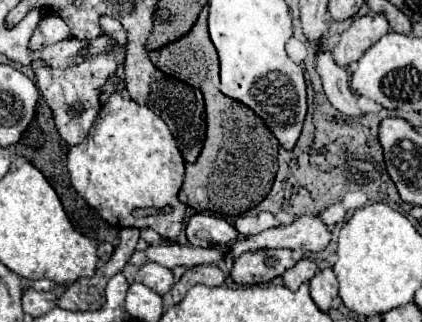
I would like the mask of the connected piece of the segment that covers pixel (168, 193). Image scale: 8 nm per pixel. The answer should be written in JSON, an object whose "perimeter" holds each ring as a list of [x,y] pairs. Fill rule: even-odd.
{"perimeter":[[[117,90],[109,96],[107,102],[101,104],[97,112],[97,120],[89,130],[87,142],[81,142],[73,146],[67,154],[67,170],[71,178],[71,186],[77,190],[77,194],[99,214],[117,228],[153,228],[163,238],[177,238],[183,216],[185,216],[185,204],[177,200],[177,192],[183,182],[185,172],[185,160],[177,148],[177,142],[167,128],[167,124],[155,116],[145,104],[137,104],[131,98],[125,96],[123,90]],[[153,206],[157,210],[163,210],[165,206],[171,208],[169,214],[159,214],[153,224],[153,220],[147,218],[135,218],[133,210]]]}

